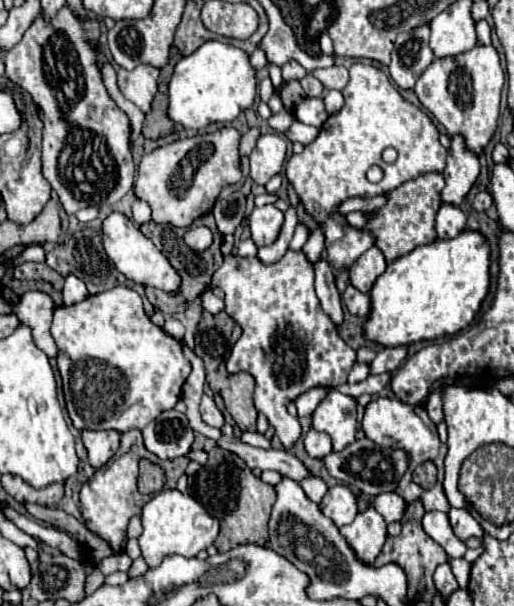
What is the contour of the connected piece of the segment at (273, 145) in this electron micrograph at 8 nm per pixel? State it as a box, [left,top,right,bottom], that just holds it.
[251,134,285,184]

